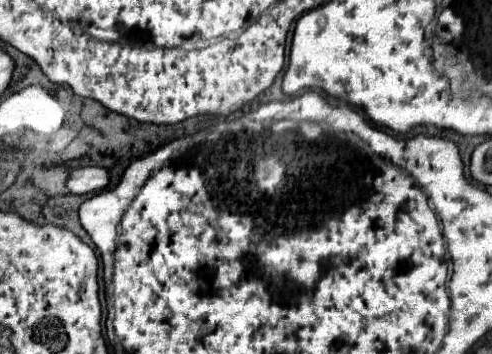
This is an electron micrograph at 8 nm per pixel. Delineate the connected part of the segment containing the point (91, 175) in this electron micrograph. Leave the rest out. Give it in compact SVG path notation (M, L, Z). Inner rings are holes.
M81 167L71 171L67 179L67 189L69 193L75 195L85 195L93 191L105 189L109 183L109 171L103 167Z

